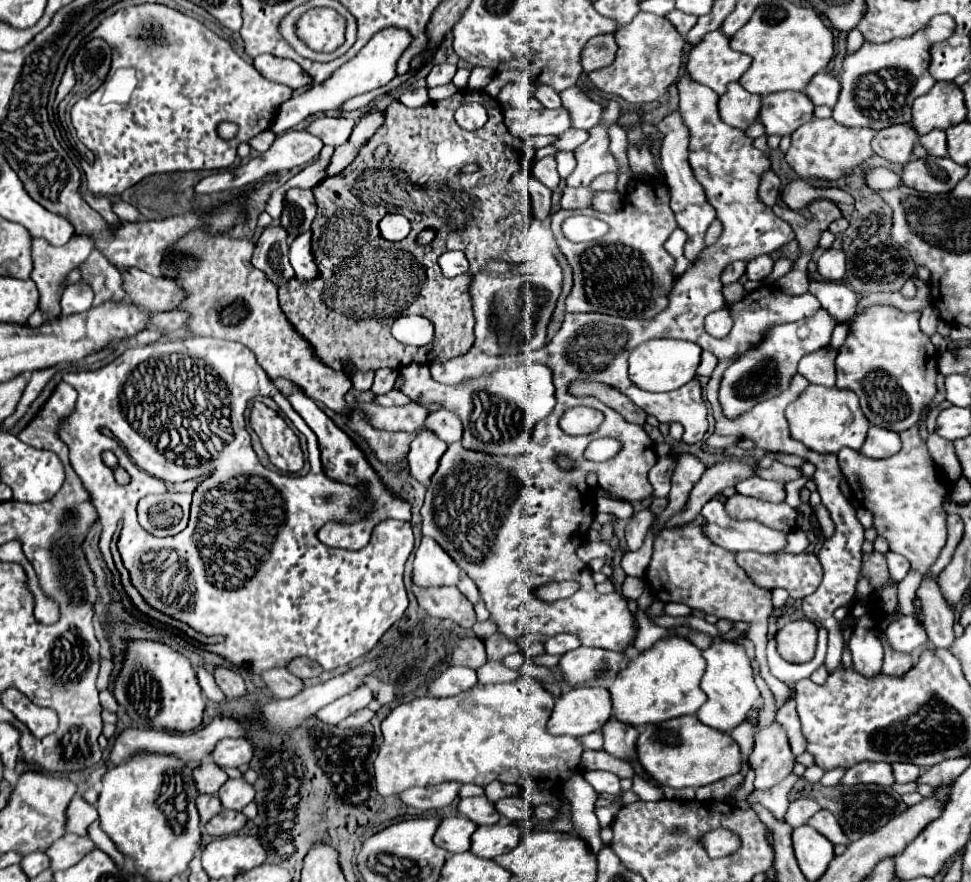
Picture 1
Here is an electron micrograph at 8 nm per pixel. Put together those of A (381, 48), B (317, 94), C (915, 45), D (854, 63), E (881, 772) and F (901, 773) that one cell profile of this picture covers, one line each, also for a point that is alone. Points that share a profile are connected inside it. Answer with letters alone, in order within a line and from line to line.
A B
C D
E
F

